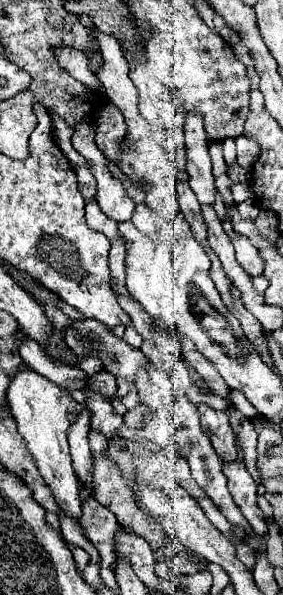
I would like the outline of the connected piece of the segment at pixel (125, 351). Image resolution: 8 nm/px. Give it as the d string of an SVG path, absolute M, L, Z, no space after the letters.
M83 319L83 321L75 321L73 327L67 329L67 345L79 355L79 357L85 357L85 355L93 355L97 359L103 361L103 369L107 369L109 373L115 373L115 375L123 375L123 381L117 381L117 393L115 397L125 397L131 389L131 381L135 381L135 369L137 367L147 367L145 365L145 355L133 347L129 347L123 339L111 335L109 329L105 329L105 325L101 325L99 321L93 321L93 319Z

